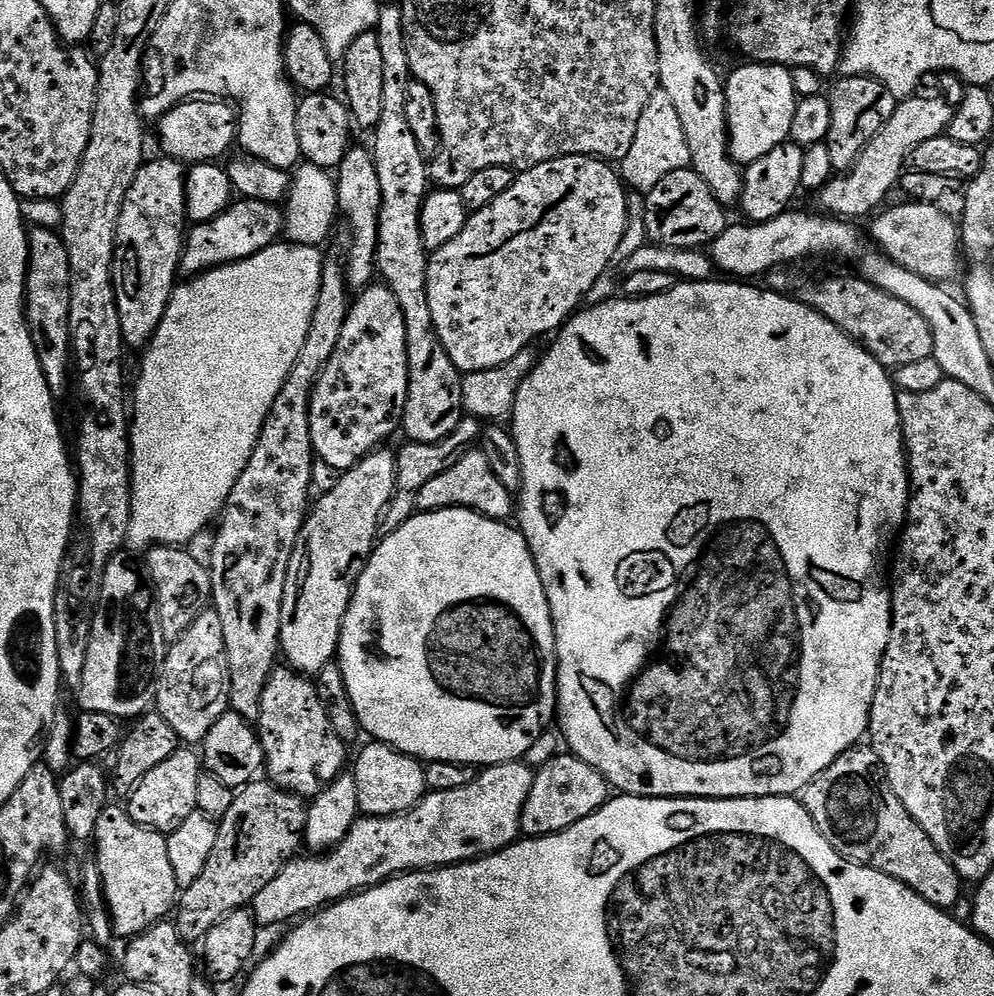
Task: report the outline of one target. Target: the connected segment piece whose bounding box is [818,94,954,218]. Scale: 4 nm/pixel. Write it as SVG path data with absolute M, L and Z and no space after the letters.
M913 94L901 99L894 114L890 114L890 122L886 122L886 126L882 126L880 133L864 148L852 171L837 175L825 188L819 189L819 207L825 213L841 218L871 217L881 207L879 204L891 194L892 187L901 183L912 151L922 146L926 138L938 138L947 133L952 121L953 105L936 96L920 95Z

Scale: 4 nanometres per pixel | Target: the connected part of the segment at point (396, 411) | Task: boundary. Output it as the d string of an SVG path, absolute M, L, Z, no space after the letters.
M373 282L359 293L360 296L351 301L346 326L342 326L342 338L338 338L338 346L334 350L334 355L330 357L330 362L322 370L318 382L312 391L312 401L310 402L310 438L312 439L312 451L315 459L334 466L341 474L360 464L371 452L377 451L395 432L401 427L406 410L406 398L408 397L408 379L410 370L408 369L408 350L406 348L406 318L402 316L402 306L398 304L398 298L394 296L388 285L383 282Z

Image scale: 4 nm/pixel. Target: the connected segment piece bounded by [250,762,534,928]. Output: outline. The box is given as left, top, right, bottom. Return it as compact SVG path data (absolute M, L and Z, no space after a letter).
M523 762L493 764L485 767L476 780L470 782L470 786L458 790L429 791L408 812L399 812L397 816L361 815L346 838L342 838L342 842L327 854L300 854L289 860L278 878L269 882L252 900L252 917L257 925L264 927L265 924L272 928L275 924L284 924L292 919L295 921L305 914L315 913L329 904L335 904L337 900L347 900L357 892L365 892L367 888L377 888L394 876L423 872L429 868L448 868L452 864L464 864L468 860L478 860L481 856L509 848L521 835L520 819L526 798L530 798L533 775L533 769Z

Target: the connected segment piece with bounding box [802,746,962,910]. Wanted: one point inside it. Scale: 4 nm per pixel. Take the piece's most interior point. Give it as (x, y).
(852, 802)

